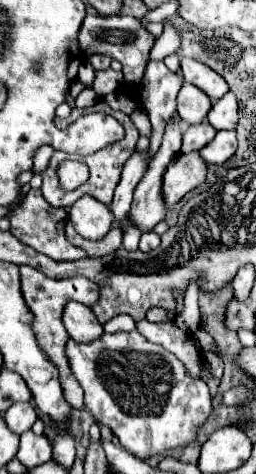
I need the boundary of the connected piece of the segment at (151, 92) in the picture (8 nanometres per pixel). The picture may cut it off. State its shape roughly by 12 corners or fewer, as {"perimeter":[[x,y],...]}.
{"perimeter":[[162,61],[148,63],[140,103],[152,123],[148,163],[176,111],[182,79]]}

